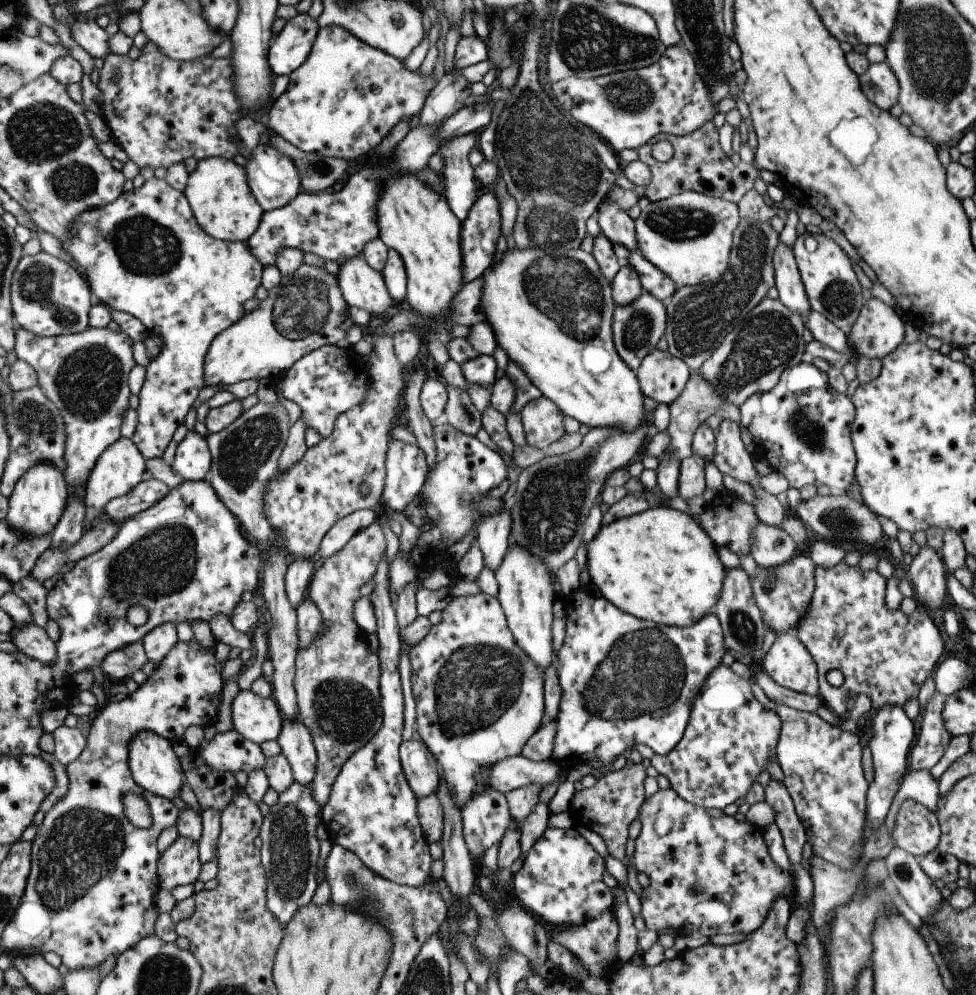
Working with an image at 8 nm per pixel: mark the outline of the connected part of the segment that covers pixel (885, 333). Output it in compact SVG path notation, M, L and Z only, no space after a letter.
M871 297L859 309L846 339L857 356L882 359L902 343L905 323L893 309Z

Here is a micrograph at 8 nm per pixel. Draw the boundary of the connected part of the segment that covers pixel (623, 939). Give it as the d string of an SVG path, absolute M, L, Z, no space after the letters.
M613 887L612 910L618 922L618 935L616 942L618 964L633 961L638 957L638 931L633 927L633 916L625 902L625 893L619 887Z

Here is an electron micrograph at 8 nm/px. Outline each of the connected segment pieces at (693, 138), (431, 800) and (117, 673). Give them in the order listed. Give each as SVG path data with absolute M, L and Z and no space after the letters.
M713 123L702 124L693 133L676 137L673 135L661 136L671 144L673 154L666 162L658 162L651 157L651 145L658 141L660 136L647 141L636 149L638 160L647 165L650 170L649 184L644 188L643 196L650 202L665 200L671 195L683 191L695 191L708 197L717 197L736 203L741 197L753 190L753 182L759 178L759 169L753 164L739 162L737 166L725 157L717 141L717 130Z
M433 793L416 799L418 821L427 844L437 842L442 835L443 813L439 799Z
M143 641L130 643L125 648L111 652L102 662L101 670L110 678L126 680L140 671L149 660Z

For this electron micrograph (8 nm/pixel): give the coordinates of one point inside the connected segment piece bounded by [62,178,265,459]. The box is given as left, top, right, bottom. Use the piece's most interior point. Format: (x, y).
(146, 254)

